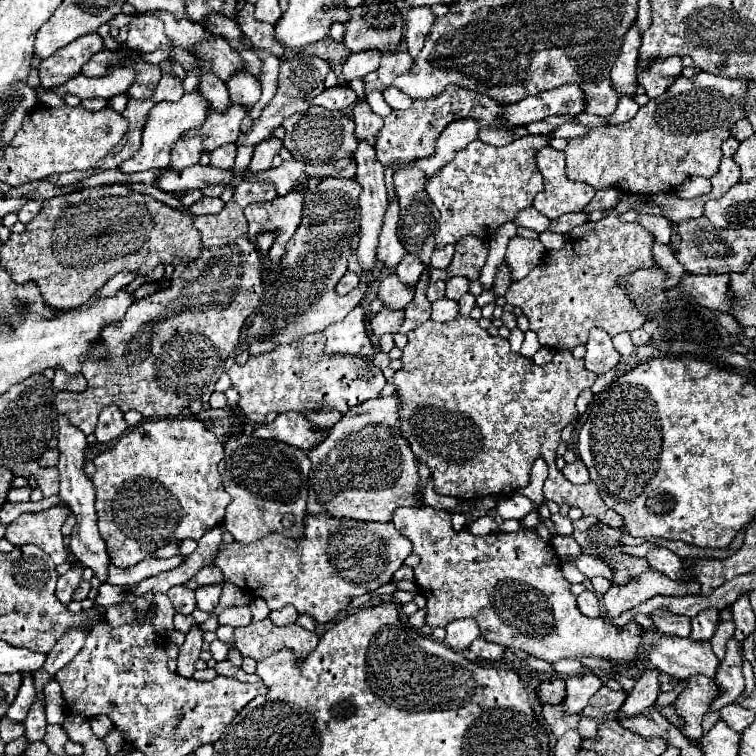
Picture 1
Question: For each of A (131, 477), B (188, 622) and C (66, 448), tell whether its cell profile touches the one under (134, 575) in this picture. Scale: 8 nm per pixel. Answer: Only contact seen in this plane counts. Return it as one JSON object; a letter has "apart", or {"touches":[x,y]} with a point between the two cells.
{"A":{"touches":[129,567]},"B":"apart","C":{"touches":[108,572]}}

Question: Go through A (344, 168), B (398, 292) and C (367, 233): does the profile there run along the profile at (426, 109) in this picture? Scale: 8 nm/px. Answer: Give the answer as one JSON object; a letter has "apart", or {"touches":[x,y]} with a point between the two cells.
{"A":"apart","B":"apart","C":{"touches":[378,159]}}

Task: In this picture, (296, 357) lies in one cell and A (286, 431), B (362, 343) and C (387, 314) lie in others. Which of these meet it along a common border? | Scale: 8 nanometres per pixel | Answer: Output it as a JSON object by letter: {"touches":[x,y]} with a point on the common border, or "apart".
{"A":{"touches":[290,411]},"B":{"touches":[341,352]},"C":"apart"}

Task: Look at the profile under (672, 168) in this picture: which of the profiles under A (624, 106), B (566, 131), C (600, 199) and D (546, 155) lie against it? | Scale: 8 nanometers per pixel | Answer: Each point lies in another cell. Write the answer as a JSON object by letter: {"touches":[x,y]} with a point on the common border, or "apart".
{"A":{"touches":[628,120]},"B":{"touches":[579,137]},"C":{"touches":[610,187]},"D":{"touches":[575,181]}}

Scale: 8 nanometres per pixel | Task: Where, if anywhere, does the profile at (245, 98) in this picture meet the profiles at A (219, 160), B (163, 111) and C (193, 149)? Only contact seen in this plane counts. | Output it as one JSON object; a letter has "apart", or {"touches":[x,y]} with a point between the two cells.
{"A":"apart","B":"apart","C":"apart"}

